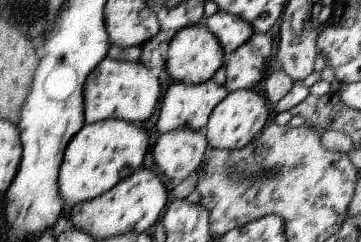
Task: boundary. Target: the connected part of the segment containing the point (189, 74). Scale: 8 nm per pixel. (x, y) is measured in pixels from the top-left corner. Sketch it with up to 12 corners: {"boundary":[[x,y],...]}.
{"boundary":[[205,23],[183,27],[166,46],[174,82],[207,82],[224,63]]}

